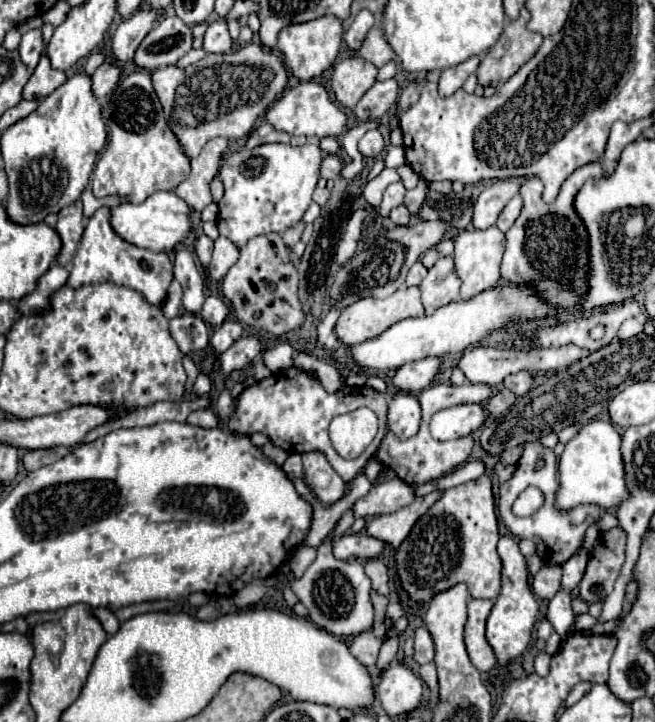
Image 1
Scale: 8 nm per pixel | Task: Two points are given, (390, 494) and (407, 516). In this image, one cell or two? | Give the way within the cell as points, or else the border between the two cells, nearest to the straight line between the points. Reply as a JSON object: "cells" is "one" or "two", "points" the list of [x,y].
{"cells":"two","points":[[367,519],[373,516],[394,513],[394,511],[410,505],[415,497]]}

